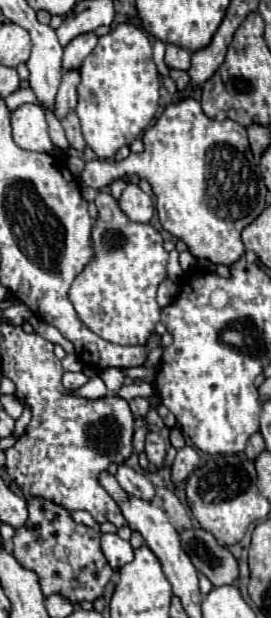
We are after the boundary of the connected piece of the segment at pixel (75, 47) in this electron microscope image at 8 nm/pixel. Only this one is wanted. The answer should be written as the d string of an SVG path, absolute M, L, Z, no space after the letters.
M89 32L83 36L77 36L69 42L69 46L65 46L65 54L63 54L63 68L71 70L81 66L81 62L91 54L93 46L97 46L97 34Z

